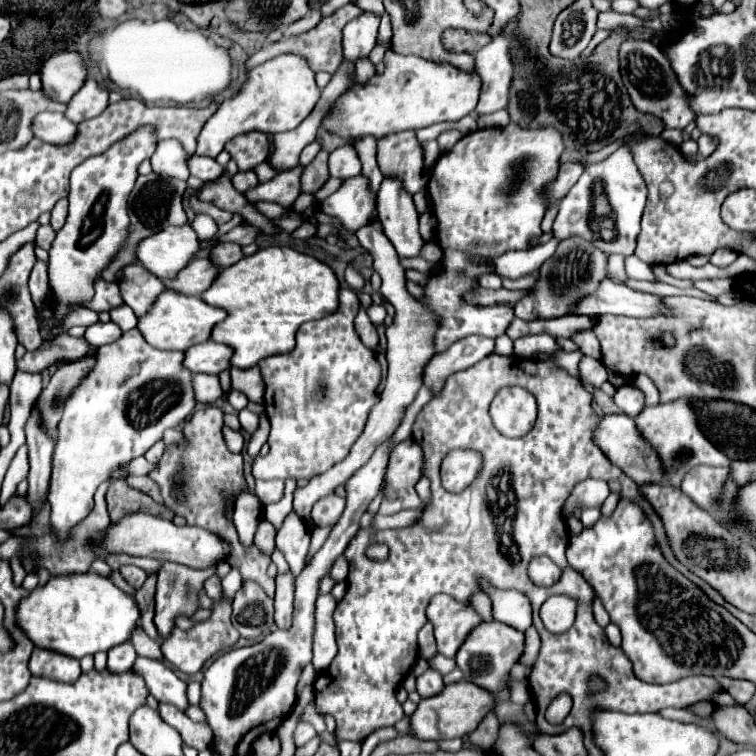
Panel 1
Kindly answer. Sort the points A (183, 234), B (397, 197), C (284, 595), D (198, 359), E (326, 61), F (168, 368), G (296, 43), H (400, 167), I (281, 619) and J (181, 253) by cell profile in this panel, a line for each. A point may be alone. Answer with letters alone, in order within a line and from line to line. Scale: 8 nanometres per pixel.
A J
B
C I
D
E G
F
H

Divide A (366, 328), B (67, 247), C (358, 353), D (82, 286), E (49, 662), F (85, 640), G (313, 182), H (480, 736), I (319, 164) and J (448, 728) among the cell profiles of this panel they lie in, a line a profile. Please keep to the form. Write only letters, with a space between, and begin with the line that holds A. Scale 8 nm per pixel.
A
B D
C
E
F
G I
H
J

